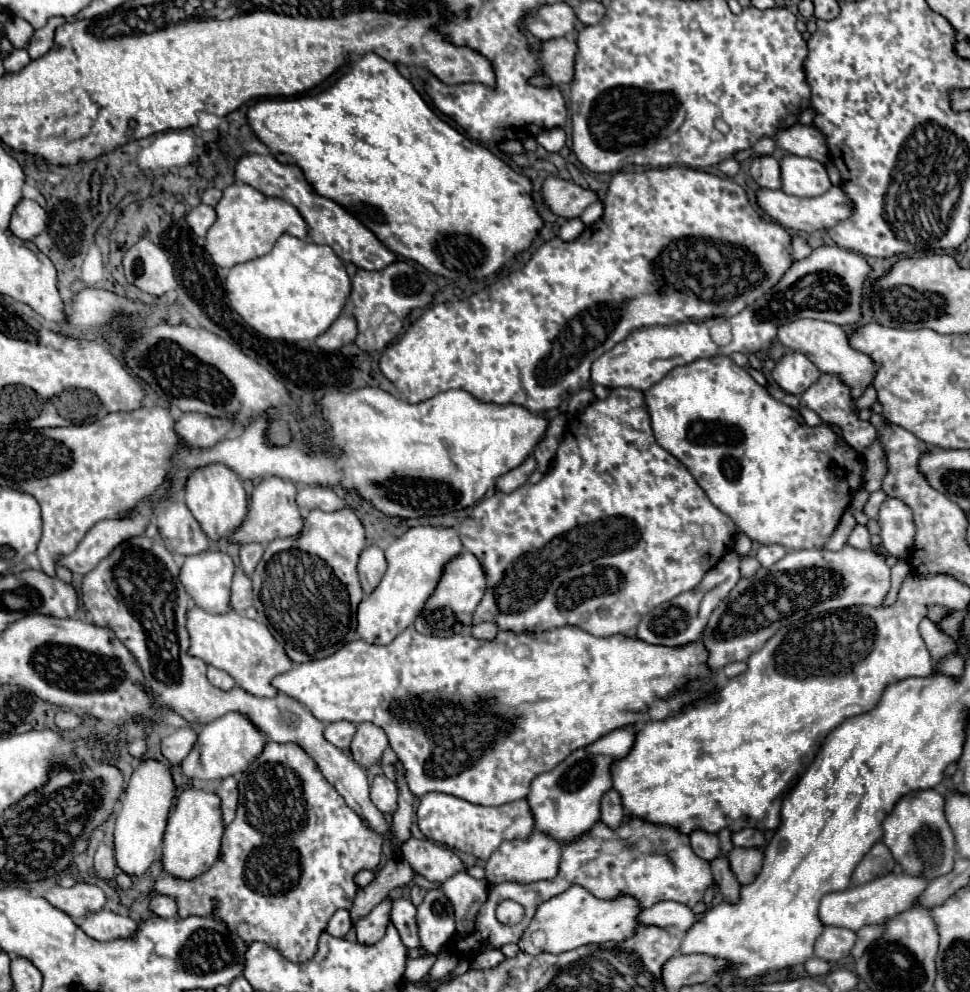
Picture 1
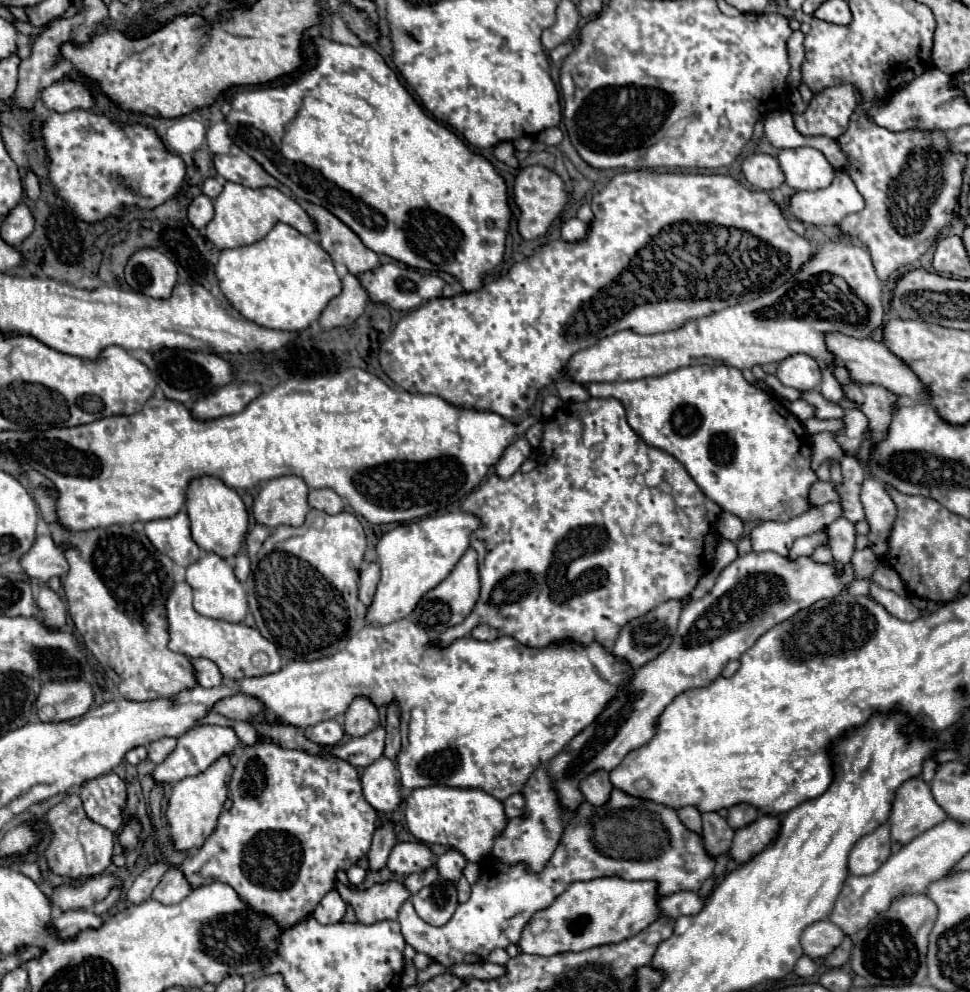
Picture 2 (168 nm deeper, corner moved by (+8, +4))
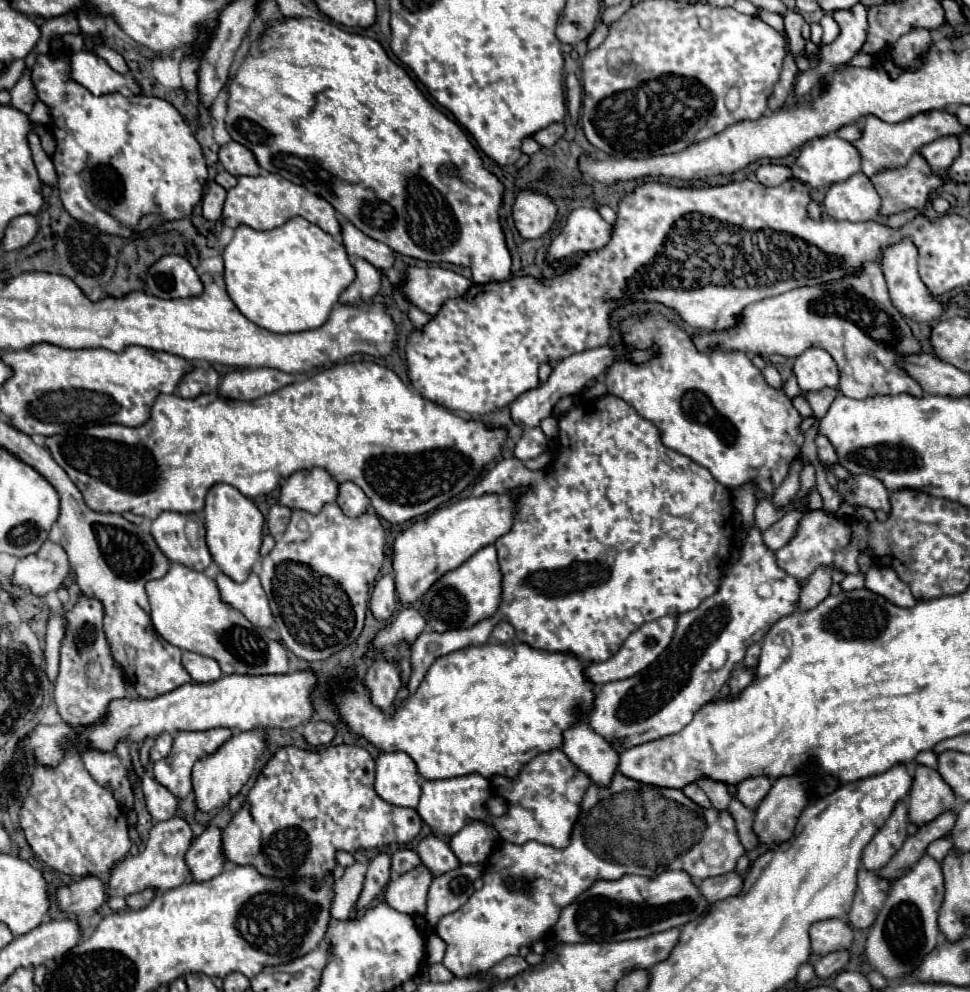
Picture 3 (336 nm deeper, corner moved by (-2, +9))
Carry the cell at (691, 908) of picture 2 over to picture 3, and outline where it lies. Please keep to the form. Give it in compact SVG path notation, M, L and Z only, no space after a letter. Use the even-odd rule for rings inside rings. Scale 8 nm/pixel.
M730 871L730 873L720 875L720 877L704 879L700 883L700 891L710 903L714 903L714 901L722 901L726 897L732 897L732 895L740 893L742 885L744 885L744 877L736 871Z

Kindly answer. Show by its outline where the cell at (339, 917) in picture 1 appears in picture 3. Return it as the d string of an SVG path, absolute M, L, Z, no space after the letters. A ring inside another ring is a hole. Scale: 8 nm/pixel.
M354 863L346 867L342 879L334 883L334 899L332 899L332 917L338 921L350 919L352 907L362 891L364 885L364 875L366 875L366 865L364 863Z

